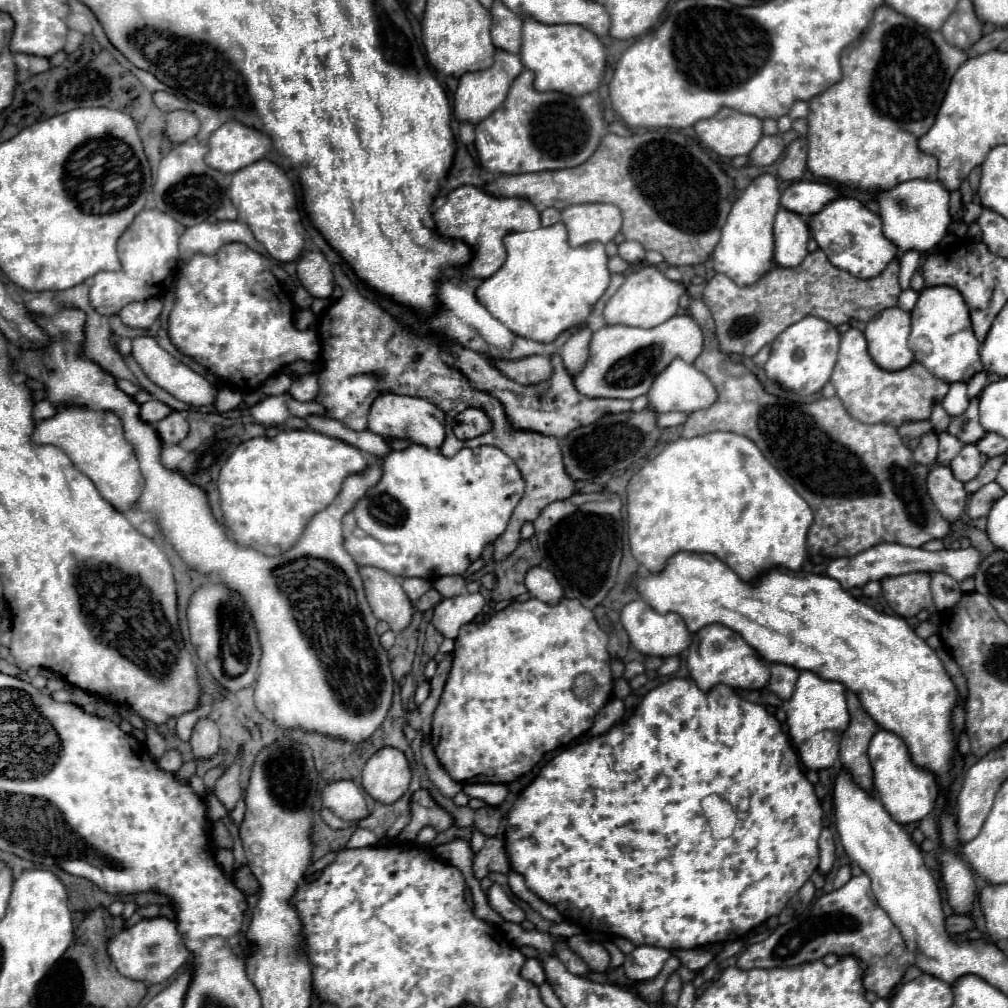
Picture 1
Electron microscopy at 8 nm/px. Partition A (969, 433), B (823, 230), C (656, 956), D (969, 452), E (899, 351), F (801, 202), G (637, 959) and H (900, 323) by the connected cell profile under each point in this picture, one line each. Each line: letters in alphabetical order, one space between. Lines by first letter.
A
B
C G
D
E H
F

